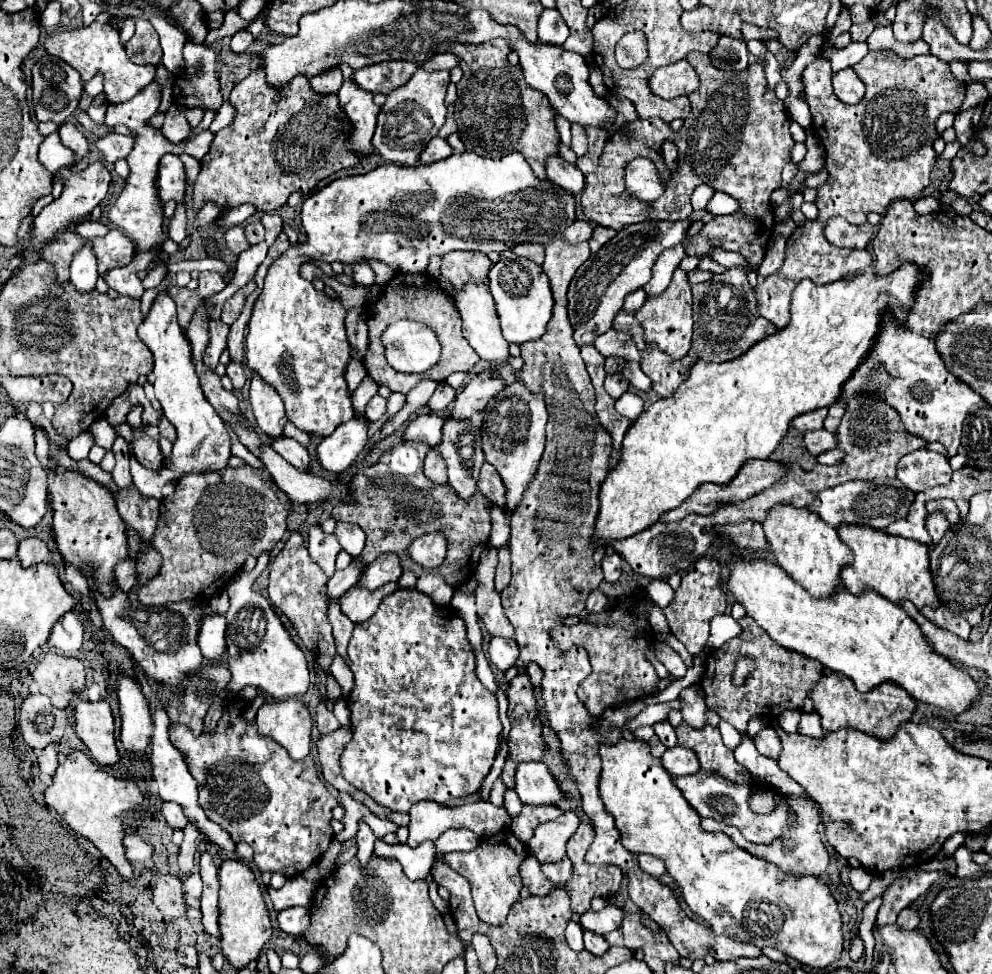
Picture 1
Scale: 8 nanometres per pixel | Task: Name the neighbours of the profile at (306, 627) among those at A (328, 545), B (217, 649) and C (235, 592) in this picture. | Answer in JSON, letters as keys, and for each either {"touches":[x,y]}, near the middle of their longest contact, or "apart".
{"A":{"touches":[314,561]},"B":"apart","C":{"touches":[268,600]}}

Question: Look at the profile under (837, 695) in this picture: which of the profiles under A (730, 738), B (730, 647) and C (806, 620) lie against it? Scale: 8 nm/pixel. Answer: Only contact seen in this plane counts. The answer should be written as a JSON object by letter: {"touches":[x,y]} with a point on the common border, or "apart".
{"A":"apart","B":{"touches":[814,685]},"C":{"touches":[875,687]}}

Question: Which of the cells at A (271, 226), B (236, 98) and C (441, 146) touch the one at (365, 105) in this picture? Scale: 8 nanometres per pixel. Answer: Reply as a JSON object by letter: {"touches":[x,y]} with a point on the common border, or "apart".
{"A":"apart","B":{"touches":[350,128]},"C":"apart"}

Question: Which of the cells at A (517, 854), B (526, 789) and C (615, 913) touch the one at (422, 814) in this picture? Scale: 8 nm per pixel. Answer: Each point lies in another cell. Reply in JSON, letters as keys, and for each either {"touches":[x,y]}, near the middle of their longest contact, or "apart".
{"A":{"touches":[495,833]},"B":"apart","C":"apart"}

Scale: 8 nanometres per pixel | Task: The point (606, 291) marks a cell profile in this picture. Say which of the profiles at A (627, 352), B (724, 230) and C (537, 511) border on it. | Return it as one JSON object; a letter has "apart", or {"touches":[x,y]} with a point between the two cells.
{"A":{"touches":[601,334]},"B":{"touches":[653,219]},"C":{"touches":[566,303]}}

